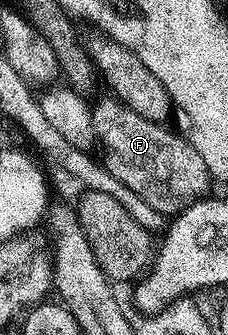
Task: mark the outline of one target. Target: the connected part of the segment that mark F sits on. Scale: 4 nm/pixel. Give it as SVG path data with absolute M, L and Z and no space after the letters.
M109 99L93 105L94 135L100 148L102 144L106 151L104 165L120 182L144 198L153 210L165 214L182 213L211 191L208 166L204 166L204 158L200 158L185 135L177 136L166 129L165 123L140 118L140 114L126 107L121 100Z

